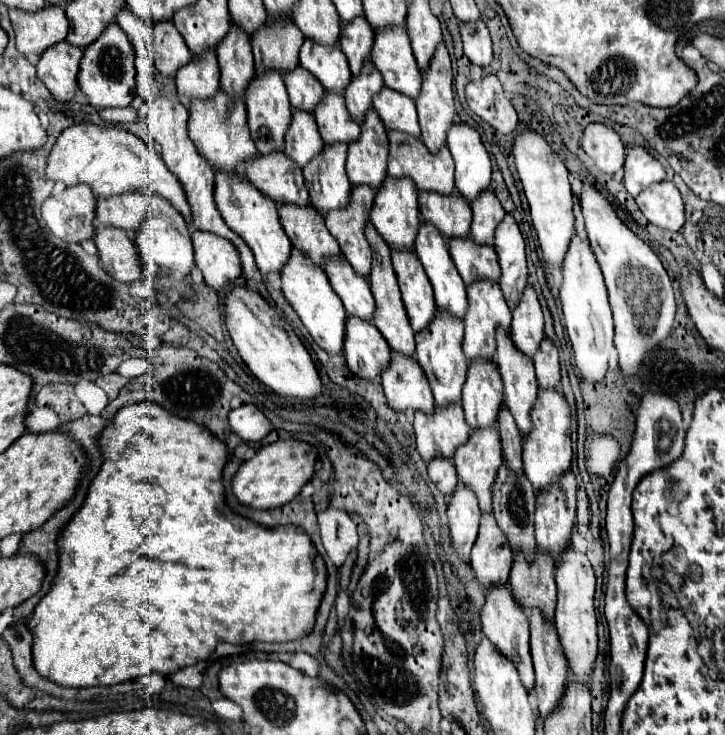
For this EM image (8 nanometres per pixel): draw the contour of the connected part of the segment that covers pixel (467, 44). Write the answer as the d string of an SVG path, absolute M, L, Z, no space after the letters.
M481 20L479 24L459 24L459 32L463 38L463 50L467 58L479 66L487 66L493 60L487 26Z

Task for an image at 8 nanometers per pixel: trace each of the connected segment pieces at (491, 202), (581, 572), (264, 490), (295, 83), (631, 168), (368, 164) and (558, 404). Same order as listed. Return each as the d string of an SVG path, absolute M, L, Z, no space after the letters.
M493 190L483 192L479 200L471 202L473 208L473 222L471 222L471 236L479 244L493 244L495 228L503 220L503 206L497 200Z
M571 544L571 552L567 552L567 556L563 556L563 560L559 560L559 568L555 570L555 582L557 582L557 608L555 608L555 626L569 662L571 672L577 678L589 678L589 674L593 672L593 662L597 656L597 620L595 620L595 610L593 610L593 592L595 592L595 576L593 576L593 568L591 562L587 560L587 556L579 554L573 550Z
M277 440L257 450L257 454L243 462L233 478L233 492L237 500L245 506L269 510L289 504L301 488L313 478L317 462L317 448L303 440Z
M299 66L295 72L287 72L287 76L283 78L285 78L291 106L313 112L323 96L323 86L319 84L319 80L315 80L311 72L305 72L303 66Z
M631 146L625 160L625 188L631 196L637 196L643 188L665 178L665 168L643 146Z
M375 108L367 112L367 120L361 124L361 136L355 144L349 144L347 152L347 176L353 186L367 184L377 190L387 174L387 130L379 120Z
M539 388L535 408L531 410L531 422L531 436L523 442L523 468L533 488L545 488L557 482L557 478L571 466L571 412L563 392L557 388Z

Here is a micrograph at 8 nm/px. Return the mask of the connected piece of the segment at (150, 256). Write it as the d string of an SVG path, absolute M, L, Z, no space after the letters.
M151 196L149 200L149 214L147 220L143 220L143 226L137 232L135 244L143 256L145 262L153 260L161 270L179 270L181 274L189 274L193 266L193 244L189 228L179 216L179 212L171 206L169 200L163 200L161 196Z

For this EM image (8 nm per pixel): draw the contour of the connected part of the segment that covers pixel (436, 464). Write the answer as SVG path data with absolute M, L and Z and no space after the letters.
M431 460L429 464L429 478L441 488L441 492L445 496L451 496L453 488L457 486L457 472L455 472L455 466L451 460Z

